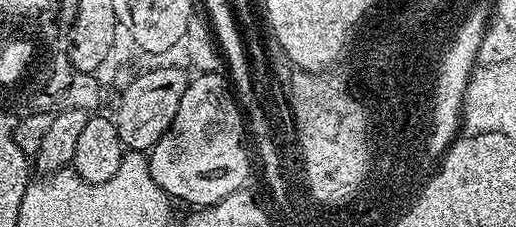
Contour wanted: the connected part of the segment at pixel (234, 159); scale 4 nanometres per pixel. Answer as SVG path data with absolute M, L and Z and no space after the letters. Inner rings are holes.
M198 73L190 77L187 88L183 92L183 100L179 100L179 112L175 112L175 120L171 120L171 128L148 151L151 176L155 176L155 184L167 192L170 199L186 202L189 208L204 208L219 204L227 196L242 189L245 181L251 177L251 170L245 166L244 150L241 143L247 139L247 126L243 121L243 110L231 89L224 73Z

